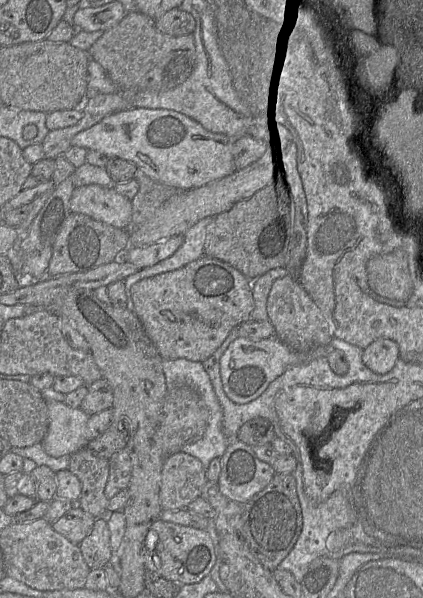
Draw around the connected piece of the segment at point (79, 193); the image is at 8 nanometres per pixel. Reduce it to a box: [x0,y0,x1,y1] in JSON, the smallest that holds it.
[70,185,132,230]

